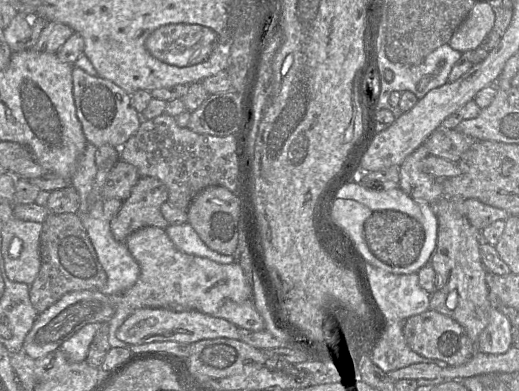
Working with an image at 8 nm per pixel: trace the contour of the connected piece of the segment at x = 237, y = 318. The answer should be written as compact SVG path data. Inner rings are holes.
M252 299L242 303L231 300L225 301L212 315L223 318L238 328L251 331L261 331L265 329L264 319L256 310Z

